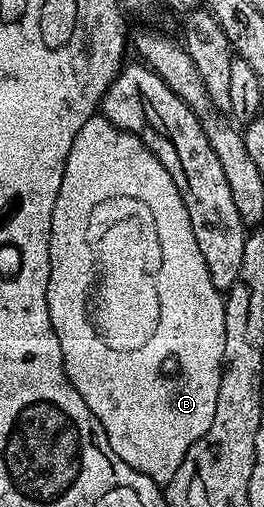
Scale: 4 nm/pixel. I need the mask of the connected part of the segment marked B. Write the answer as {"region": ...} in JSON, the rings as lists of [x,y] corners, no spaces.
{"region":[[[94,114],[87,122],[83,122],[83,130],[79,130],[79,134],[75,134],[75,142],[71,142],[71,154],[67,154],[67,166],[63,170],[63,186],[59,186],[59,198],[55,198],[55,210],[51,218],[49,261],[51,262],[51,270],[49,271],[49,285],[47,286],[47,306],[51,314],[51,326],[59,338],[59,350],[63,354],[65,373],[71,382],[71,386],[75,386],[75,390],[79,390],[83,402],[87,402],[87,406],[91,406],[91,414],[95,414],[95,418],[99,418],[99,422],[107,434],[107,442],[111,442],[111,450],[115,450],[115,454],[119,454],[119,458],[123,458],[123,462],[127,462],[127,466],[147,474],[147,478],[151,478],[156,484],[169,485],[171,478],[175,478],[175,470],[179,470],[179,466],[183,466],[183,458],[187,454],[187,450],[191,450],[191,446],[195,446],[195,442],[199,442],[199,438],[203,438],[203,434],[207,434],[207,430],[211,430],[211,422],[215,422],[215,402],[219,402],[221,366],[225,363],[223,358],[223,350],[225,349],[225,302],[222,289],[216,288],[211,282],[207,262],[199,250],[199,242],[195,242],[195,230],[191,230],[191,218],[187,214],[187,206],[183,202],[181,191],[175,186],[171,174],[167,174],[163,162],[159,162],[159,158],[155,158],[155,154],[141,141],[140,136],[127,131],[125,128],[116,128],[103,114]]]}

